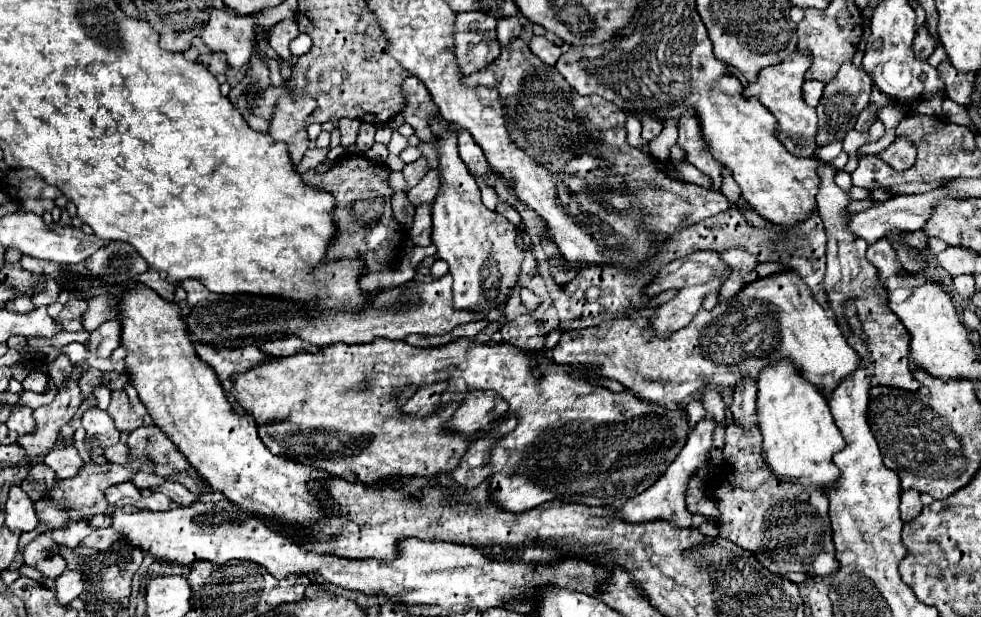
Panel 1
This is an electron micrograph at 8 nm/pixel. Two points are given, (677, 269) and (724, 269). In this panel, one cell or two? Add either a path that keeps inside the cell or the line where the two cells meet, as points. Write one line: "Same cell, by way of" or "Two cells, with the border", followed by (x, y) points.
Same cell, by way of (701, 272)

